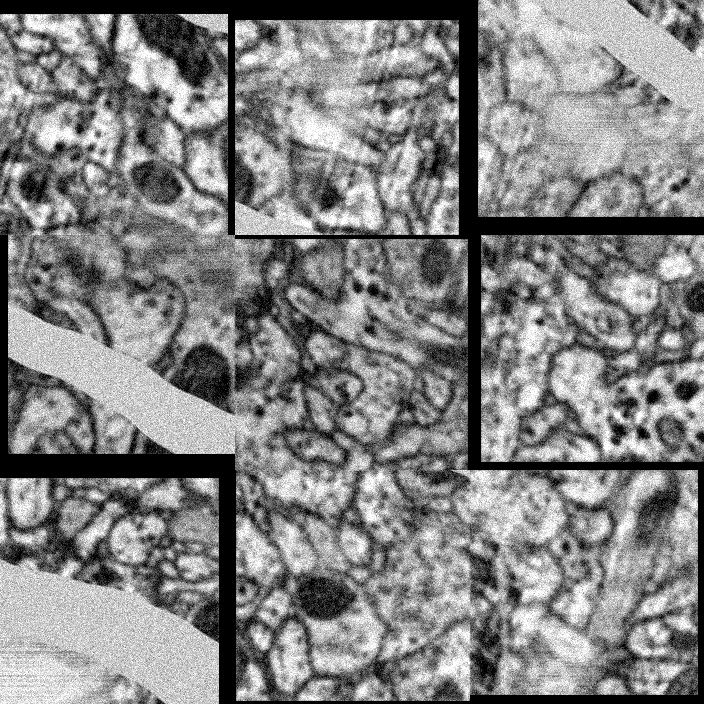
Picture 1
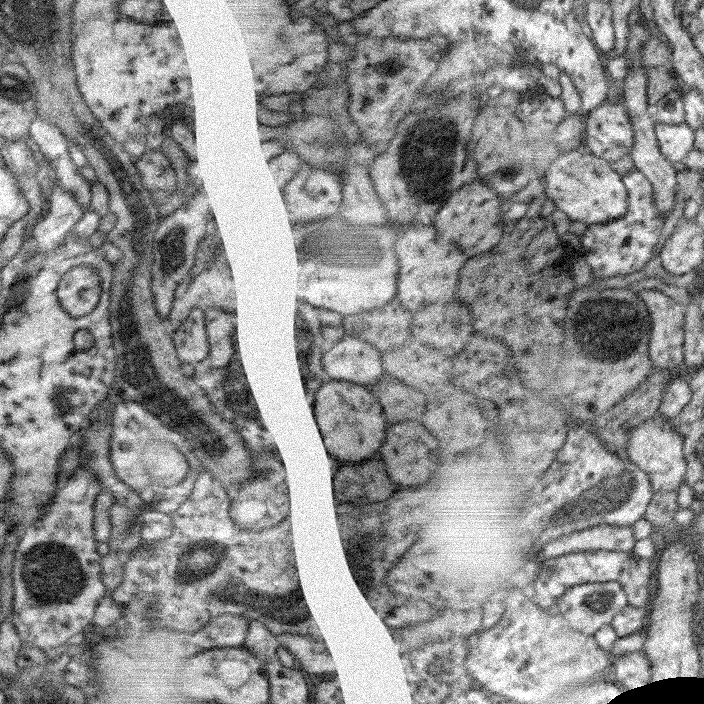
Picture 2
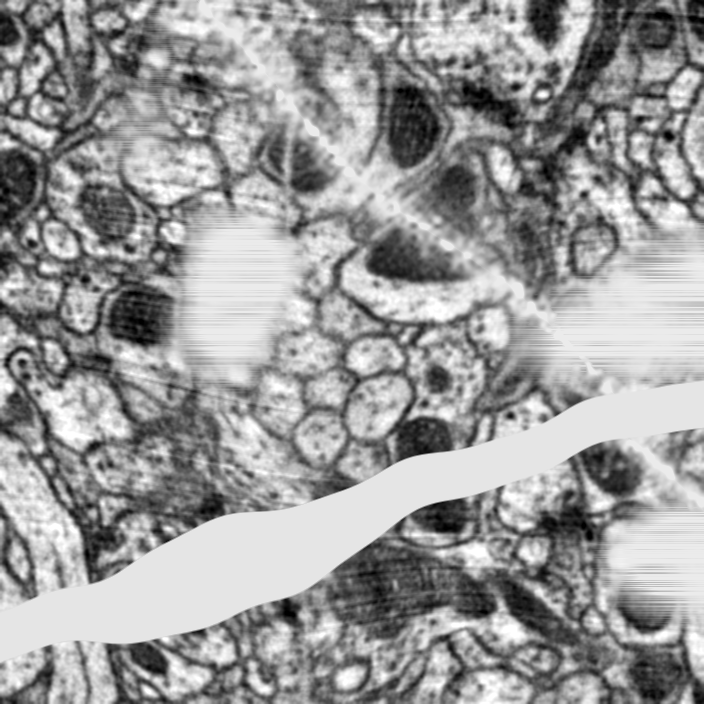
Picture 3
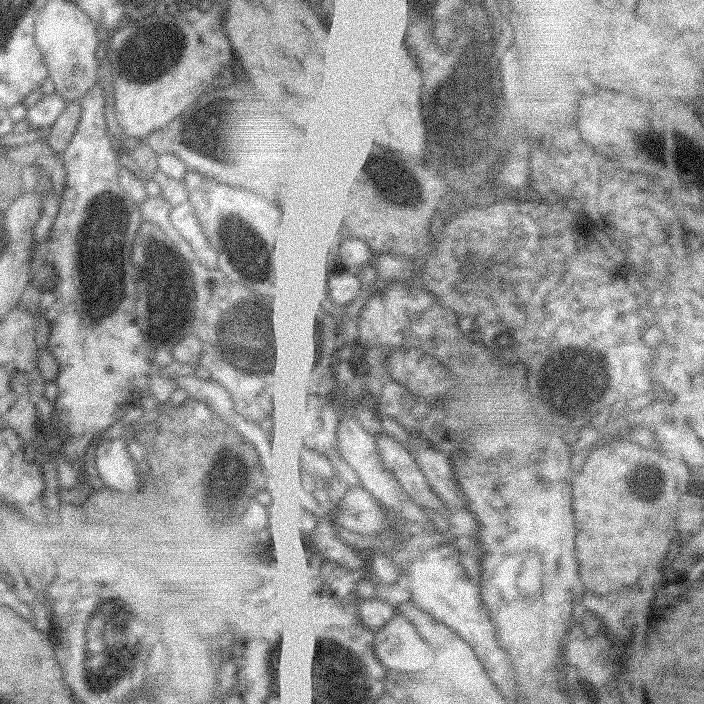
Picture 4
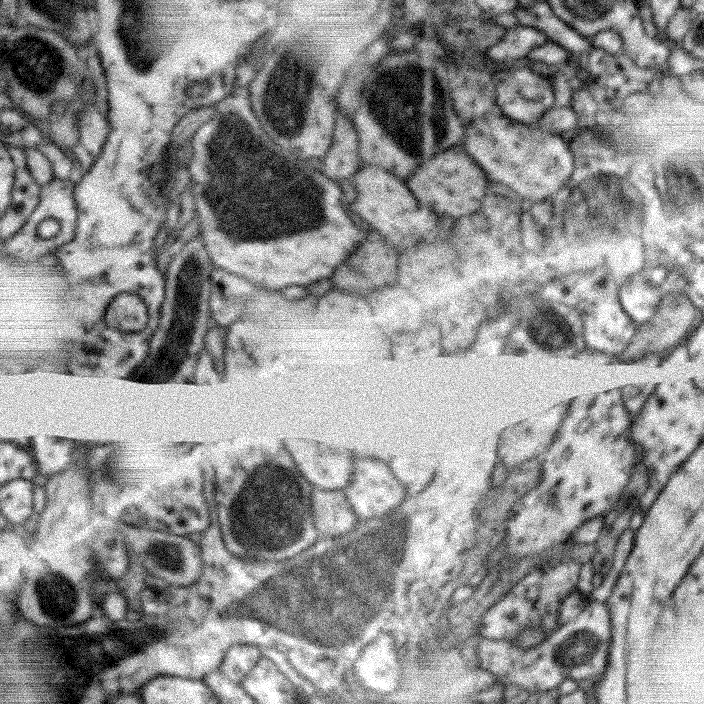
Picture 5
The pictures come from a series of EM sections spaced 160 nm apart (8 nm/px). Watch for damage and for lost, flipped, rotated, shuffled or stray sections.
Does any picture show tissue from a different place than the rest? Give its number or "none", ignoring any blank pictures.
4

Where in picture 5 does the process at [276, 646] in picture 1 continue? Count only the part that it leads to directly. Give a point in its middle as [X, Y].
[606, 327]

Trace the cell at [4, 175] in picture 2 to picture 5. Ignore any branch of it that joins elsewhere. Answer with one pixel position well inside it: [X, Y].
[23, 193]

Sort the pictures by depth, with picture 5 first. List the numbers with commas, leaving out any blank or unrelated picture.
5, 3, 2, 1

